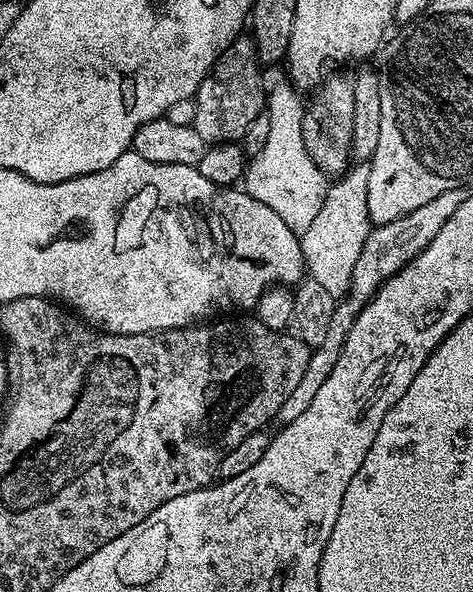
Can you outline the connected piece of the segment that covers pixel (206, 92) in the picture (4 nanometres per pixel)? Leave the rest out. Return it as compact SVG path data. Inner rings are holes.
M240 36L230 42L221 56L211 65L201 88L195 93L196 118L194 128L209 144L239 142L249 132L249 124L265 110L265 86L259 75L261 63L255 56L255 43Z

